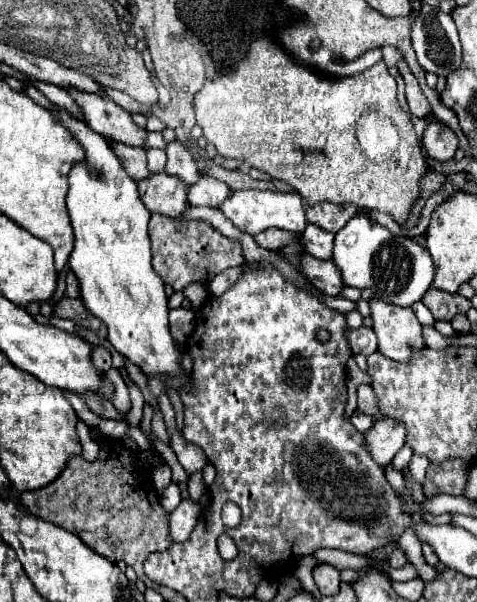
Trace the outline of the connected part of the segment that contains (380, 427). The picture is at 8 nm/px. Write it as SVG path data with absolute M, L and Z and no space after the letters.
M396 419L376 421L374 427L366 433L366 447L376 463L386 467L394 455L404 447L406 431L404 423L396 423Z

